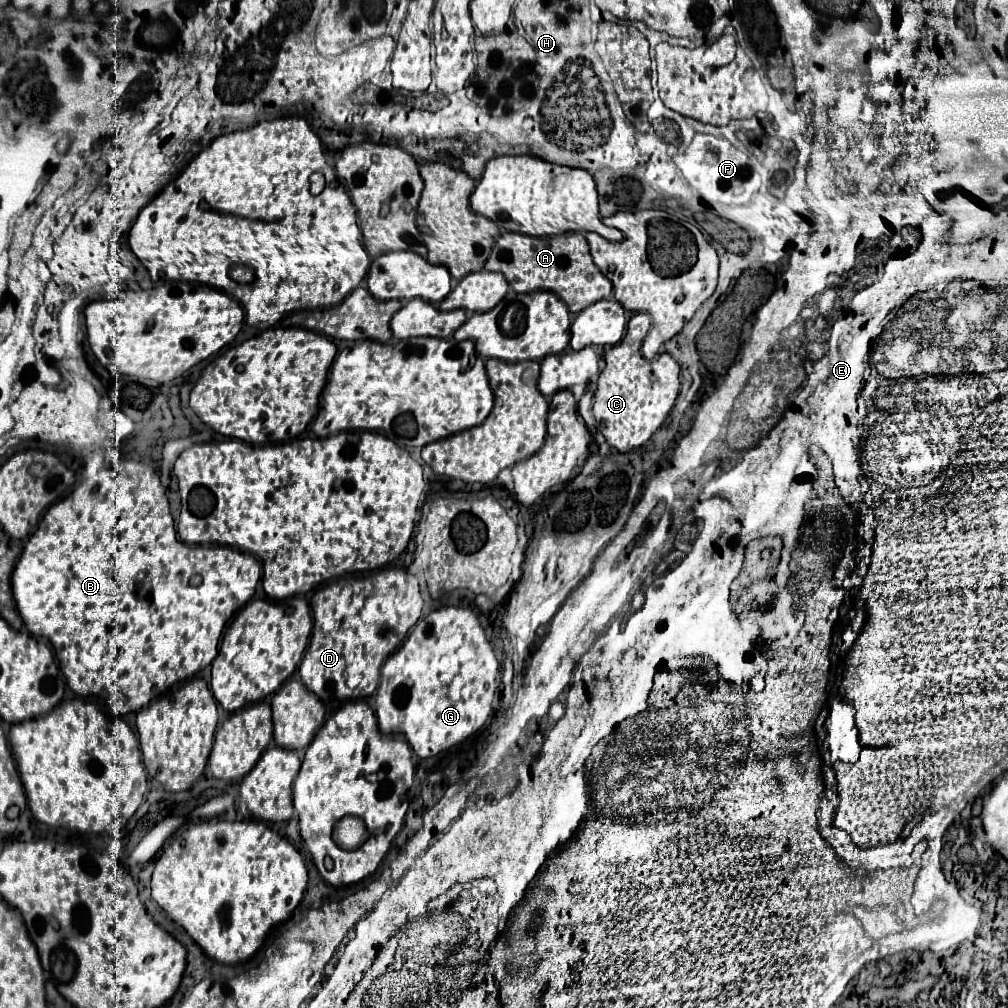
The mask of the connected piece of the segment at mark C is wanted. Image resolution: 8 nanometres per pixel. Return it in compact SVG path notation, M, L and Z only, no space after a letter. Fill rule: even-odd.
M632 313L620 345L612 345L606 351L606 365L598 377L594 417L600 433L620 453L644 445L654 435L654 431L664 423L666 415L674 407L676 395L680 391L680 365L672 359L672 355L660 353L654 359L646 359L640 353L640 345L648 329L650 317L646 313Z

